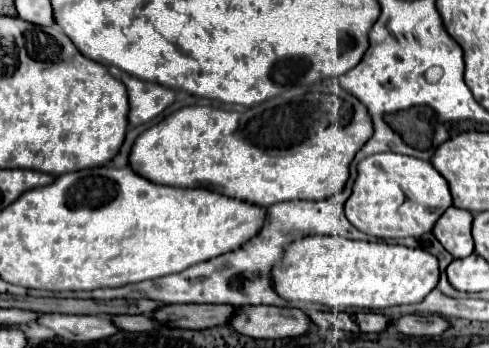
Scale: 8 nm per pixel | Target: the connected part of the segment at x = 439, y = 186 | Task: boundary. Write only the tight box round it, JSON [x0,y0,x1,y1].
[346,152,452,238]

